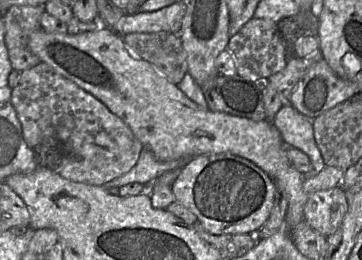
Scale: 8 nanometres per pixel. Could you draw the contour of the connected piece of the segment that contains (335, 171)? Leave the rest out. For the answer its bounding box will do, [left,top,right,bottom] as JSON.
[28,27,345,230]

